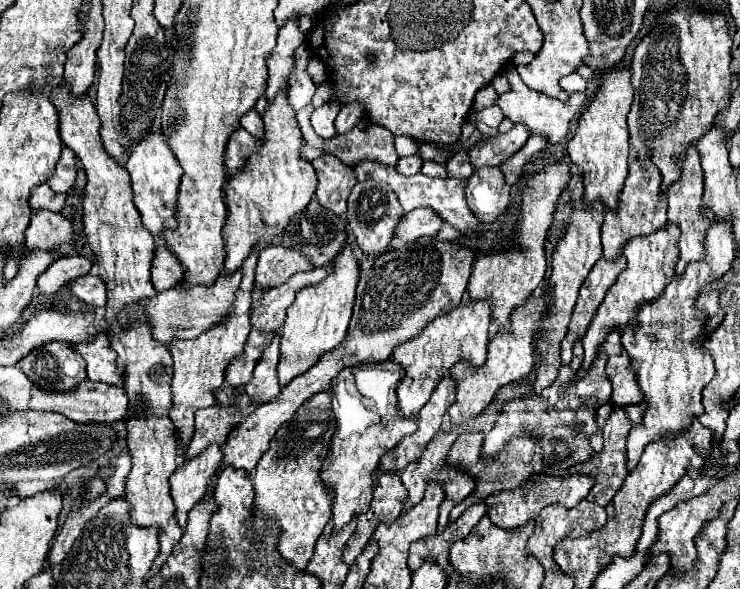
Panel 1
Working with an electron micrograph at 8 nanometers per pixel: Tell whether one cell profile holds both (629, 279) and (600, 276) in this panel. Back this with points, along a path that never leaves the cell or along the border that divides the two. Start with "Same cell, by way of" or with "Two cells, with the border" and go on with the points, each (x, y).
Two cells, with the border (596, 316), (597, 309), (601, 306), (605, 295), (608, 295), (609, 289), (617, 282), (617, 277), (625, 270), (626, 259), (622, 258)

